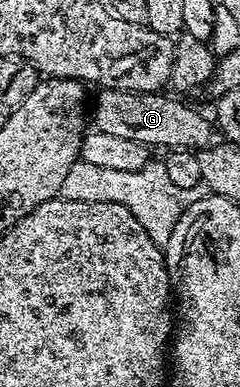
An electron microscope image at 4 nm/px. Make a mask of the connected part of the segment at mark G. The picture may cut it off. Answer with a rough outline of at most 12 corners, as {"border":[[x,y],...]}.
{"border":[[101,90],[95,130],[150,148],[204,148],[208,117],[165,92]]}

